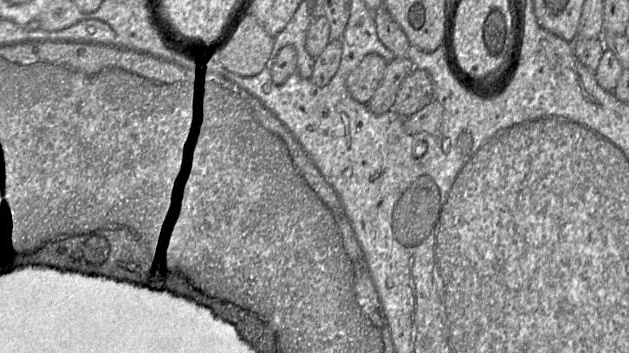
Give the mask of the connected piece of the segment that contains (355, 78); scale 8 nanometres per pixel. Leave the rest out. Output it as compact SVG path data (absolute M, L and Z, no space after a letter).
M370 53L348 74L346 87L351 97L367 104L383 78L387 62L378 54Z

